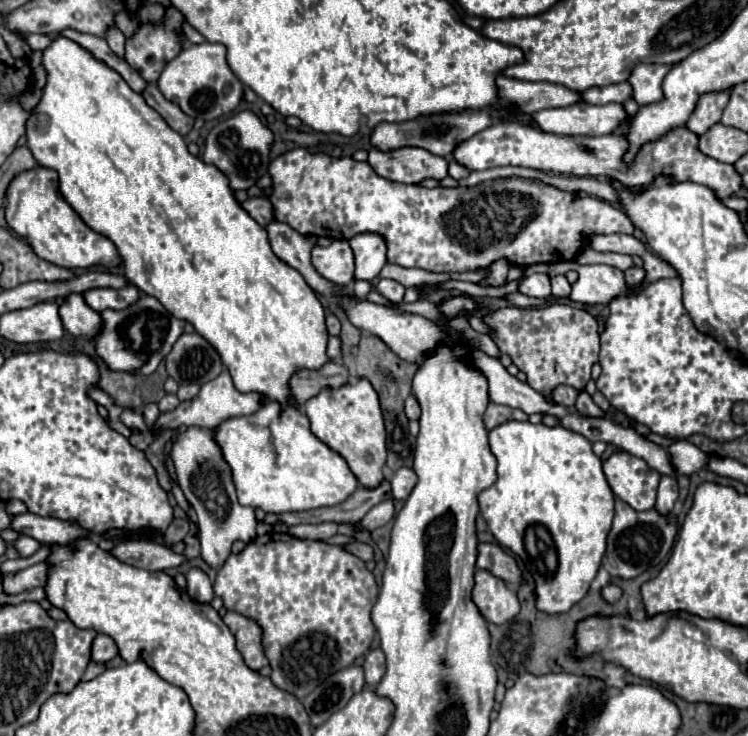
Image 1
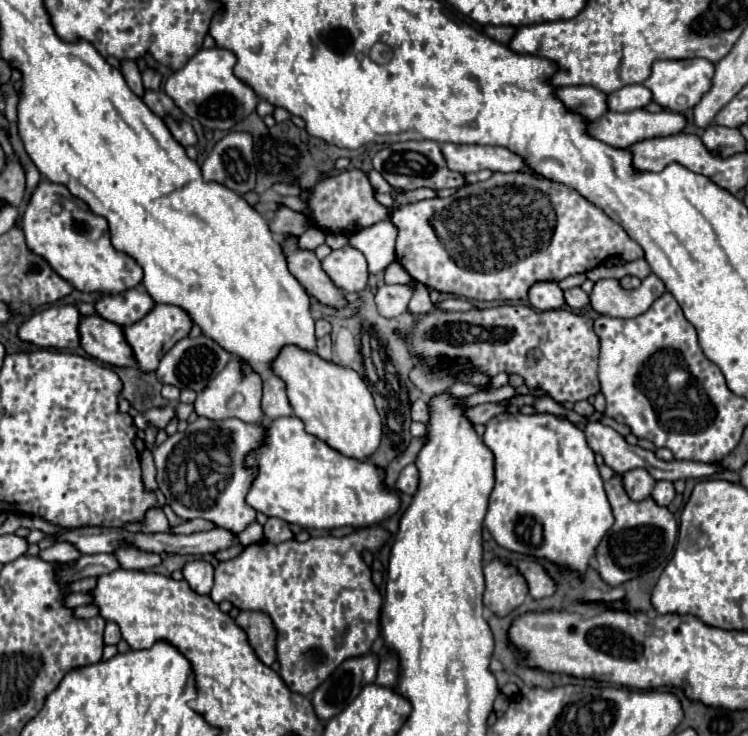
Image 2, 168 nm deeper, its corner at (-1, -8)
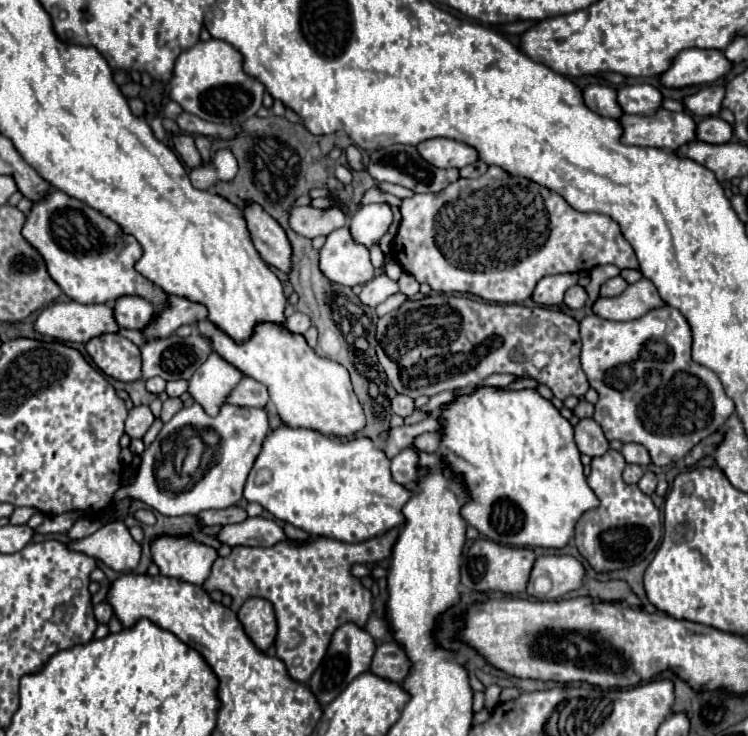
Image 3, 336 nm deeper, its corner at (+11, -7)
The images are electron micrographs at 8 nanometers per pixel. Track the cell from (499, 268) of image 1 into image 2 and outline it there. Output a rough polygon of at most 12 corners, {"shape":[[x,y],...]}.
{"shape":[[556,282],[532,286],[528,302],[536,310],[558,310],[566,300]]}

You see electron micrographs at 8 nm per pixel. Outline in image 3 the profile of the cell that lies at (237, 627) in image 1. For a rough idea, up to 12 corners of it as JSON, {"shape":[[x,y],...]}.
{"shape":[[246,599],[238,611],[250,641],[266,651],[276,617],[266,599]]}

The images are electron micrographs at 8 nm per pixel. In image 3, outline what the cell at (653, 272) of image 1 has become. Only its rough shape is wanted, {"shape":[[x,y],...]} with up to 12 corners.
{"shape":[[640,279],[620,297],[598,297],[592,311],[632,321],[664,305],[654,283]]}

